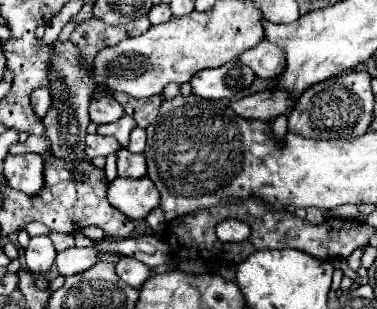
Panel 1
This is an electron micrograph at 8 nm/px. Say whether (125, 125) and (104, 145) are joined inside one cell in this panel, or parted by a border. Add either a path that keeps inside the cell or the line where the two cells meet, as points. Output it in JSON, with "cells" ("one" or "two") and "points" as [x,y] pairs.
{"cells":"two","points":[[96,132],[98,135],[110,136],[114,139],[117,139],[118,143],[121,145],[121,148]]}

